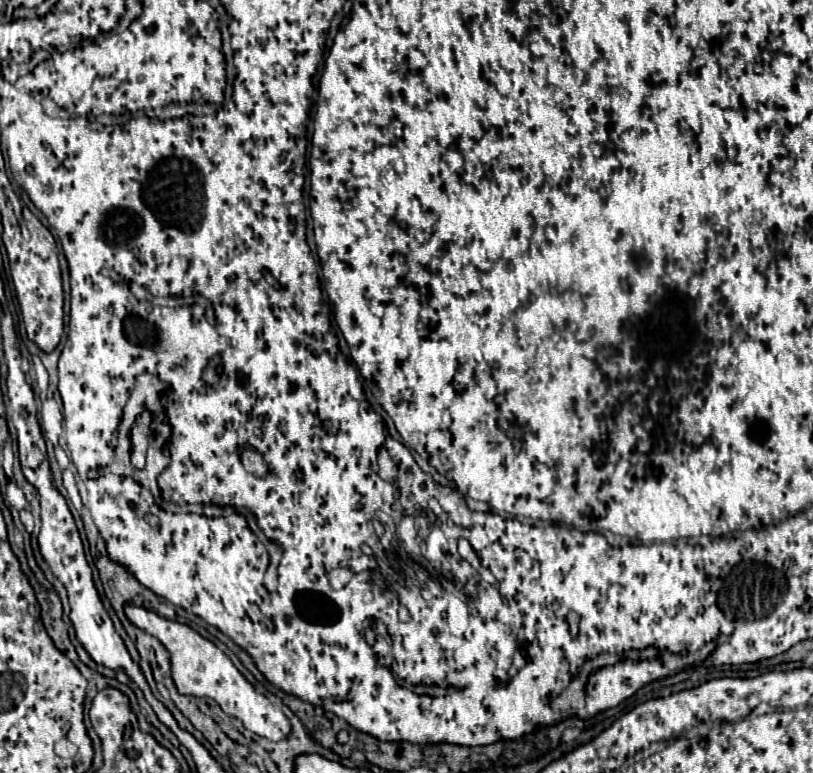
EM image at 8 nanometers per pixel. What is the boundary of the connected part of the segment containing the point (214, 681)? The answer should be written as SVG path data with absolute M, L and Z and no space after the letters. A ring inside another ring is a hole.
M135 602L125 604L125 616L129 618L129 622L133 626L155 636L169 650L171 676L173 676L173 682L175 682L179 694L213 698L223 708L225 714L239 718L247 730L251 730L259 736L265 736L273 742L277 742L289 734L291 726L289 726L289 720L283 716L283 712L275 710L273 704L265 696L257 694L253 690L253 686L241 676L241 672L231 664L231 660L213 642L205 640L189 626L165 620L165 618L157 616L153 610L149 610L145 606L137 606Z

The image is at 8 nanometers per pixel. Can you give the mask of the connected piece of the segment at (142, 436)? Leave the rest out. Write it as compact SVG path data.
M141 412L133 426L131 426L131 432L129 432L129 438L131 438L131 463L130 466L135 468L143 468L145 464L145 452L149 448L149 442L151 442L151 412Z

